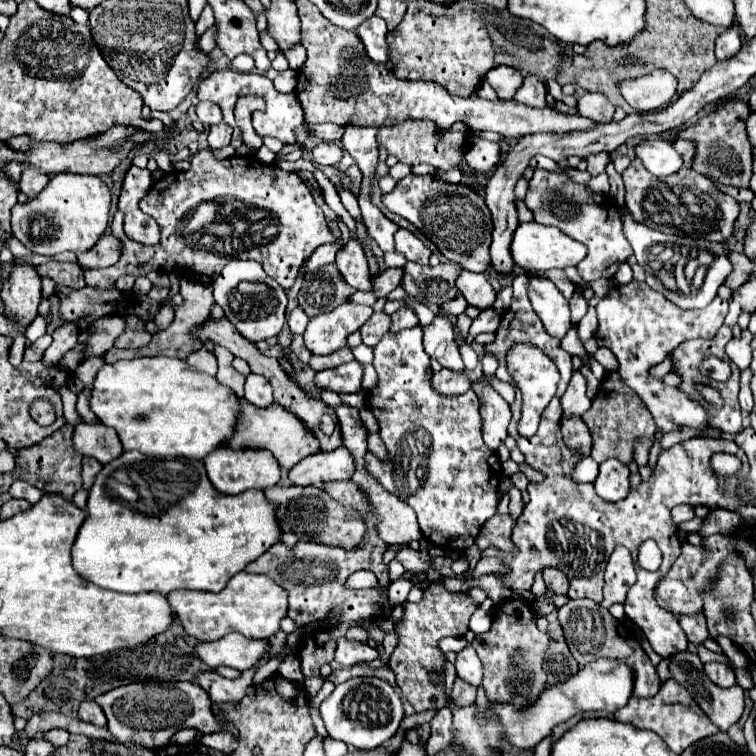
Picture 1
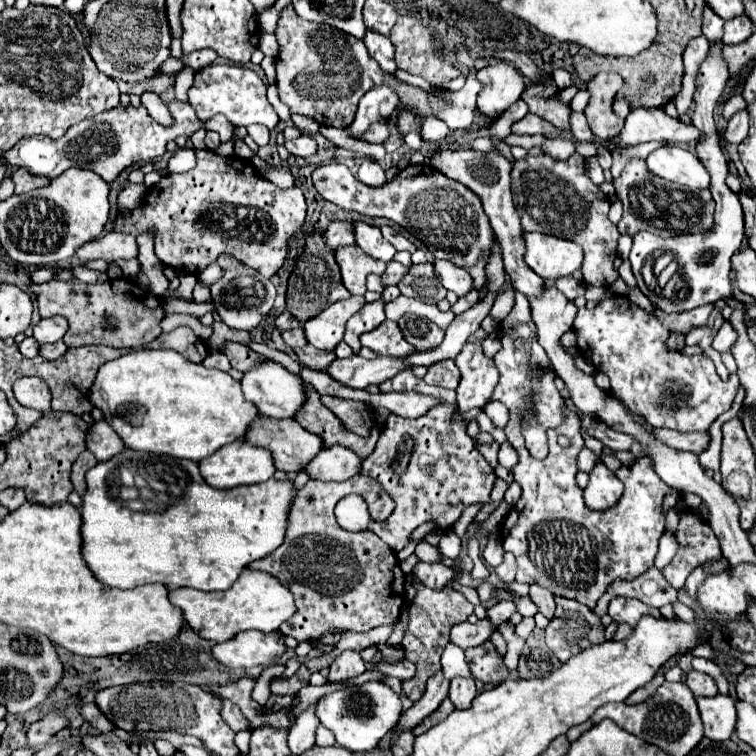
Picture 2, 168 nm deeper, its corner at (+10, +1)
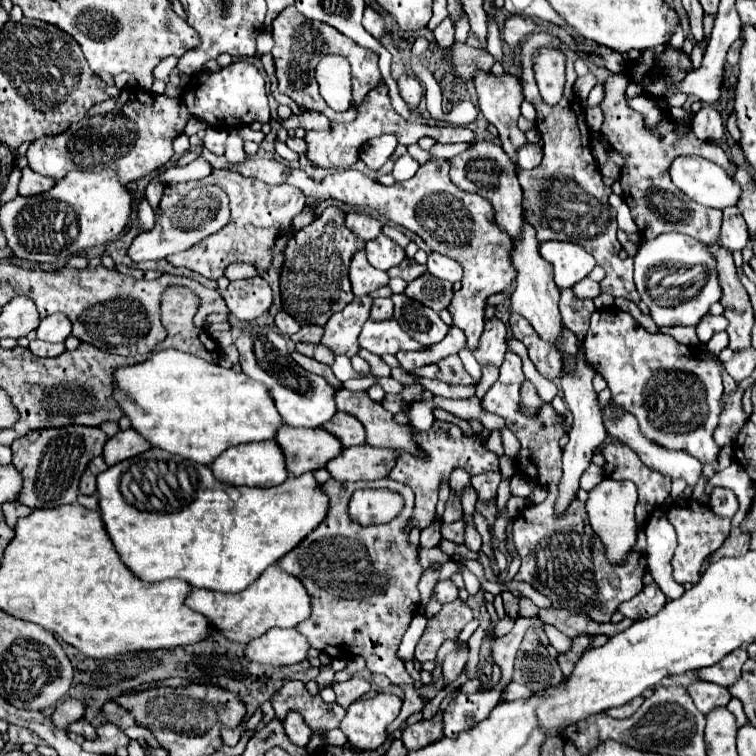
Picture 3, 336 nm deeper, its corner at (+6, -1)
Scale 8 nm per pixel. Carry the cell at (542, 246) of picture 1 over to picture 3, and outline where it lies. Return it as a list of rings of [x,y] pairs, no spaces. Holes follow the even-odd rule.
[[[545,241],[539,247],[539,253],[545,261],[555,267],[555,283],[561,289],[573,287],[577,281],[585,279],[595,267],[595,259],[577,243],[563,241]]]

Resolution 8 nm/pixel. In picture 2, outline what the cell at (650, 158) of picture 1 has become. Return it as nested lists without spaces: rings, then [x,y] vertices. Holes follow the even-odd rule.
[[[667,145],[653,151],[647,159],[647,167],[653,175],[679,183],[689,189],[709,189],[711,177],[701,165],[699,157],[677,145]]]

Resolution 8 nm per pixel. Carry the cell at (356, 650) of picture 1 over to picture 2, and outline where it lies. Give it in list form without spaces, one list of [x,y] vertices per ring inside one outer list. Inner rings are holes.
[[[345,651],[341,653],[329,667],[329,683],[339,683],[339,681],[347,681],[353,679],[357,675],[361,675],[365,671],[365,663],[361,661],[359,653],[355,651]]]

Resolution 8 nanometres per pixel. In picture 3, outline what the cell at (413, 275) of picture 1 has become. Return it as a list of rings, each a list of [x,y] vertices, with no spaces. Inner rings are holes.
[[[425,273],[425,275],[417,277],[417,279],[413,279],[405,287],[405,295],[439,313],[441,309],[449,307],[451,297],[453,297],[453,285],[433,277],[431,273]]]

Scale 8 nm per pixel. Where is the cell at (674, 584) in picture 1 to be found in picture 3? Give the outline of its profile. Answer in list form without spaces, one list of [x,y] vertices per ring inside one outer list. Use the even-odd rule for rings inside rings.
[[[657,583],[647,585],[641,593],[637,593],[633,599],[623,601],[617,611],[623,613],[625,617],[637,621],[637,619],[645,619],[645,617],[653,617],[655,613],[659,613],[667,603],[665,593],[659,589]]]

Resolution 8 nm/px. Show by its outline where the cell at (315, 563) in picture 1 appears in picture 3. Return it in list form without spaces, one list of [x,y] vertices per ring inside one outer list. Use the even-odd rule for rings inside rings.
[[[329,479],[327,483],[321,485],[321,489],[329,497],[329,511],[327,517],[285,557],[281,557],[275,565],[281,567],[281,571],[295,575],[307,589],[311,597],[311,615],[307,621],[299,623],[295,629],[309,639],[309,645],[319,649],[321,653],[327,653],[329,657],[351,657],[351,655],[363,655],[367,661],[369,671],[385,675],[391,683],[397,683],[404,692],[403,709],[401,715],[387,728],[388,737],[393,735],[411,713],[423,709],[421,697],[415,693],[414,680],[407,675],[405,665],[397,659],[397,647],[401,643],[401,637],[405,629],[411,623],[413,613],[419,607],[419,591],[417,583],[423,573],[423,569],[417,563],[417,551],[409,547],[407,535],[403,533],[405,523],[413,511],[413,491],[409,487],[393,481],[393,479],[377,479],[377,481],[361,481],[355,483],[355,487],[347,487],[339,481]],[[357,489],[389,489],[399,493],[405,499],[403,511],[389,523],[385,525],[373,525],[373,527],[361,527],[353,523],[347,515],[347,503],[353,491]]]

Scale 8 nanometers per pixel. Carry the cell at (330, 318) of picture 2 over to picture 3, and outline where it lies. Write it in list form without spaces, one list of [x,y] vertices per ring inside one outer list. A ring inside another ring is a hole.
[[[355,297],[343,311],[335,313],[327,325],[323,327],[323,337],[321,343],[329,347],[335,355],[347,355],[353,357],[359,351],[357,335],[361,333],[363,323],[367,321],[369,307],[371,307],[371,297]]]

